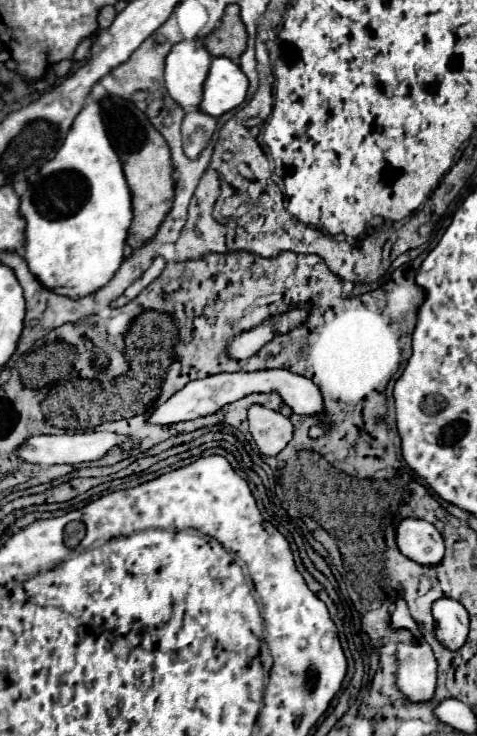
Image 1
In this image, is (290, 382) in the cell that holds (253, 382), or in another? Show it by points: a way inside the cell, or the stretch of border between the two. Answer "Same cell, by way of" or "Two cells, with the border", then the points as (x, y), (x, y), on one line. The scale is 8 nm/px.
Same cell, by way of (271, 382)

